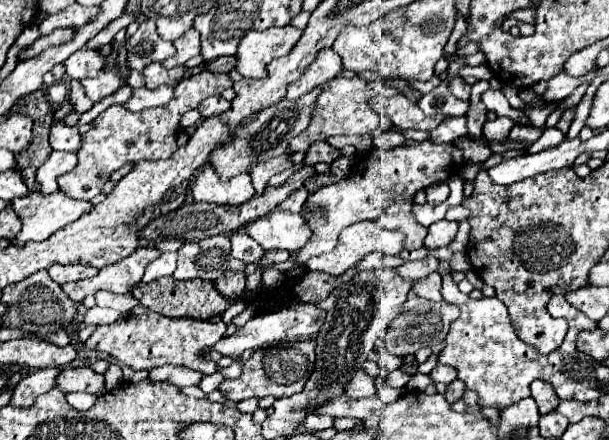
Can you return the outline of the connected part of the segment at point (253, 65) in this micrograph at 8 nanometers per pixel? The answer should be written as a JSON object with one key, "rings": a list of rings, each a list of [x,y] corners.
{"rings":[[[293,26],[269,28],[265,32],[249,32],[237,48],[237,72],[243,78],[263,78],[273,58],[285,56],[301,38],[303,30]]]}

